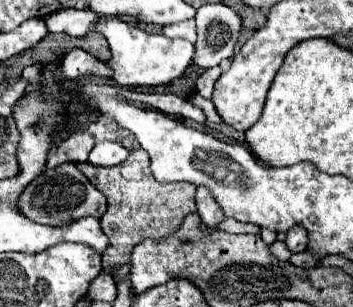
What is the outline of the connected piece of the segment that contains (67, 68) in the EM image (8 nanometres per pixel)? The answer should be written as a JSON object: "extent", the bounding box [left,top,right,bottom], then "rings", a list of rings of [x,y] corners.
{"extent":[62,49,98,79],"rings":[[[80,49],[68,53],[62,61],[62,71],[68,79],[78,79],[82,75],[94,75],[96,69],[98,69],[96,57],[88,55],[86,51],[80,51]]]}

